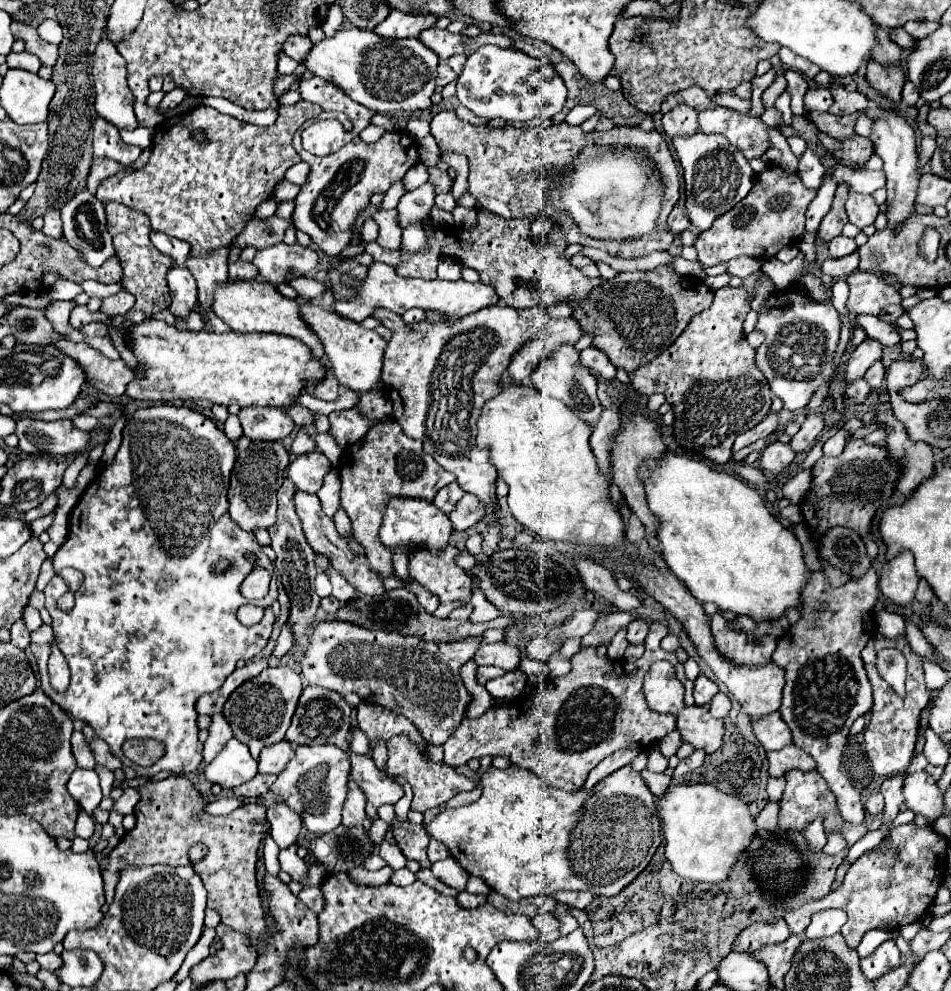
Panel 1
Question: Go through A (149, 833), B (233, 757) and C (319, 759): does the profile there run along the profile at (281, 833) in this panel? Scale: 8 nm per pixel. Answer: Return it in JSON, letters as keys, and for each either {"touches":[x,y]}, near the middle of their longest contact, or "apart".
{"A":{"touches":[267,819]},"B":"apart","C":{"touches":[294,811]}}

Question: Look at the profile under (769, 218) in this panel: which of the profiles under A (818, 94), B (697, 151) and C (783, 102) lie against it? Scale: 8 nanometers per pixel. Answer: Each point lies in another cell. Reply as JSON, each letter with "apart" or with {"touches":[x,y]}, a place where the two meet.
{"A":"apart","B":{"touches":[730,208]},"C":"apart"}

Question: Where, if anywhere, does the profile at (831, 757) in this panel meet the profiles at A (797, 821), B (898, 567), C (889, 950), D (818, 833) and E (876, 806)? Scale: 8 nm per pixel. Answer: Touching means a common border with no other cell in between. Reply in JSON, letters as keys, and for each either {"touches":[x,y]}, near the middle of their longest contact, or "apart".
{"A":{"touches":[831,792]},"B":{"touches":[878,585]},"C":"apart","D":"apart","E":{"touches":[864,807]}}

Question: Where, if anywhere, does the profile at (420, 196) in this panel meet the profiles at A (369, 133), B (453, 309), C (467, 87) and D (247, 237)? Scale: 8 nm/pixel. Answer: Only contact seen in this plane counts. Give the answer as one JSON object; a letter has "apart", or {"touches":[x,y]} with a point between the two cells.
{"A":"apart","B":"apart","C":"apart","D":"apart"}

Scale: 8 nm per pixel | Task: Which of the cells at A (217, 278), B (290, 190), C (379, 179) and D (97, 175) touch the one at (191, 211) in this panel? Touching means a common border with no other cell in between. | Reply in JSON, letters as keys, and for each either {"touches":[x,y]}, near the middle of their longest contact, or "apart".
{"A":{"touches":[210,250]},"B":{"touches":[275,186]},"C":{"touches":[293,135]},"D":{"touches":[106,178]}}

